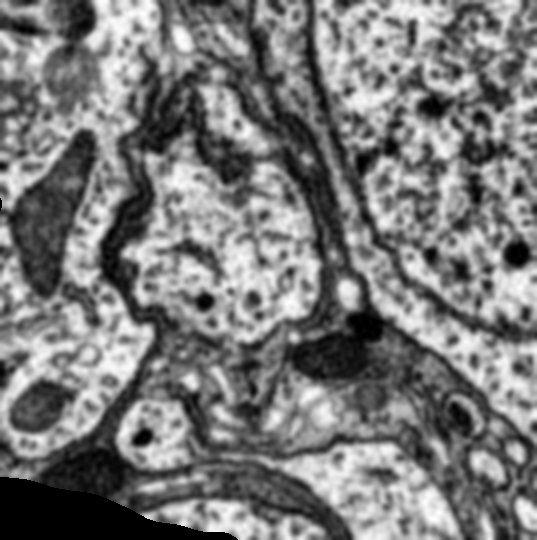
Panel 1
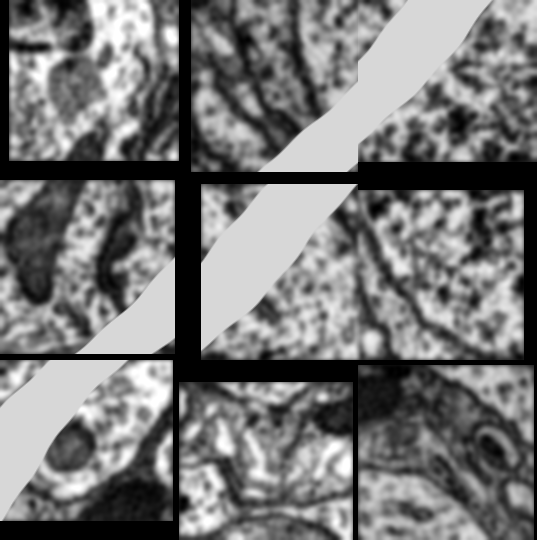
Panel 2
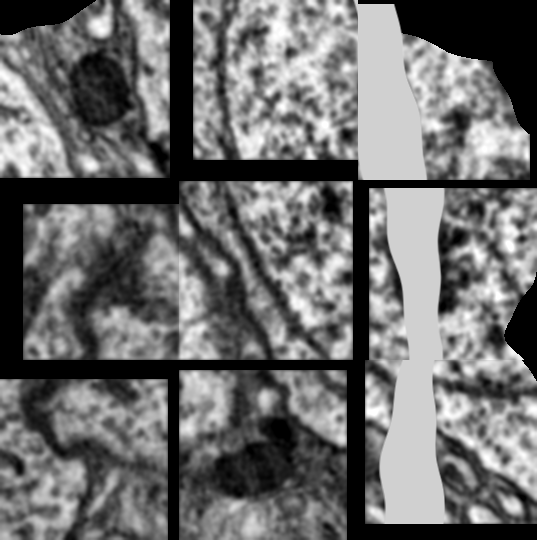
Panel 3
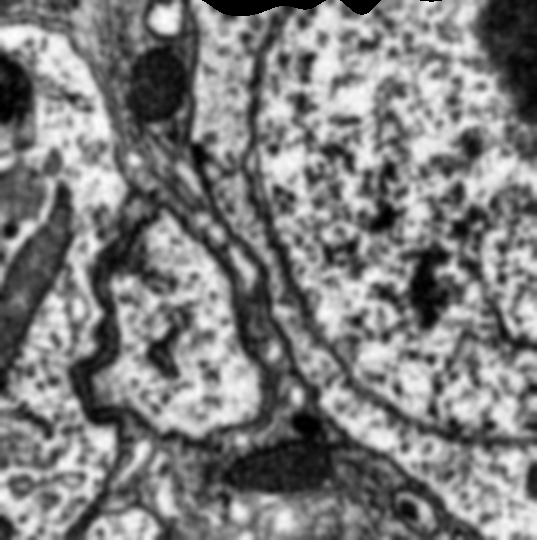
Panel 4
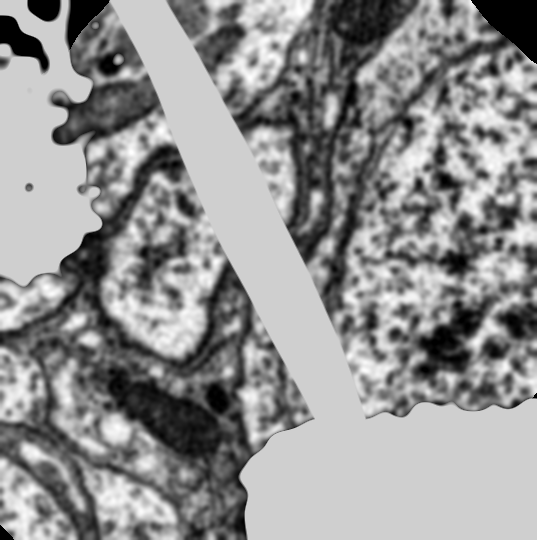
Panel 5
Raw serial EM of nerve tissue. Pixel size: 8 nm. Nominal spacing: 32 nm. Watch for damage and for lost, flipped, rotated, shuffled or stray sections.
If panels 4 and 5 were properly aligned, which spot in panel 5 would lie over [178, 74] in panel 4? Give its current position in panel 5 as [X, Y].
[383, 20]

